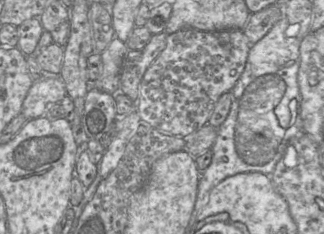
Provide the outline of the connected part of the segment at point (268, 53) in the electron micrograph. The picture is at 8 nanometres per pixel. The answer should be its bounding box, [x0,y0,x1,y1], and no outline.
[193,16,303,217]

